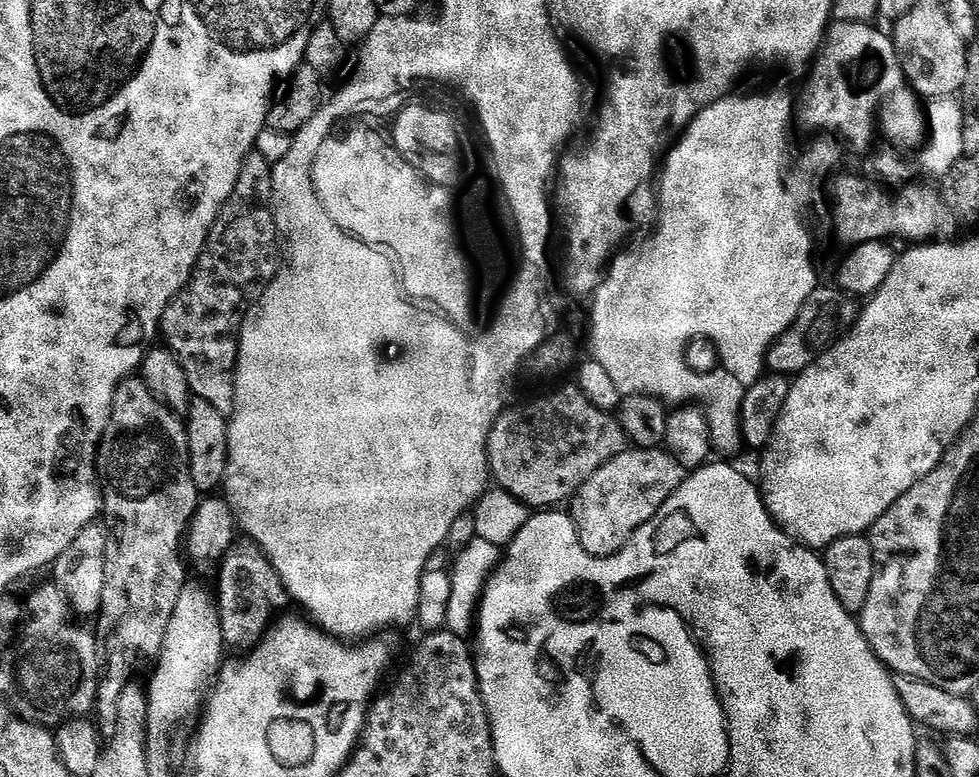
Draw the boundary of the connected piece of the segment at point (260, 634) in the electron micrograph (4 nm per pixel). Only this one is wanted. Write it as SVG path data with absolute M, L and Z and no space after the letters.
M247 538L237 539L233 543L223 560L219 561L218 568L220 568L218 607L224 643L229 649L252 650L263 640L277 617L283 613L280 611L290 604L288 591L263 550L253 540Z

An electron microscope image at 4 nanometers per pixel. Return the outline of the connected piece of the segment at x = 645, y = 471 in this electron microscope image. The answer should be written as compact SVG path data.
M632 446L606 462L580 487L570 504L570 515L582 546L592 556L616 555L642 522L650 522L658 514L685 475L686 469L663 447Z

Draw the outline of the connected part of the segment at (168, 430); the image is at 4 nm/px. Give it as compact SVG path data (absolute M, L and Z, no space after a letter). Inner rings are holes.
M129 378L116 387L114 402L112 403L112 419L106 426L104 436L100 439L100 451L98 453L98 480L102 485L102 508L112 519L113 528L110 528L114 537L115 551L120 552L120 564L176 564L176 560L182 556L182 537L188 529L188 523L192 515L196 513L196 505L200 503L201 493L194 486L190 466L188 465L188 430L185 421L177 413L173 412L164 401L160 400L139 379Z

